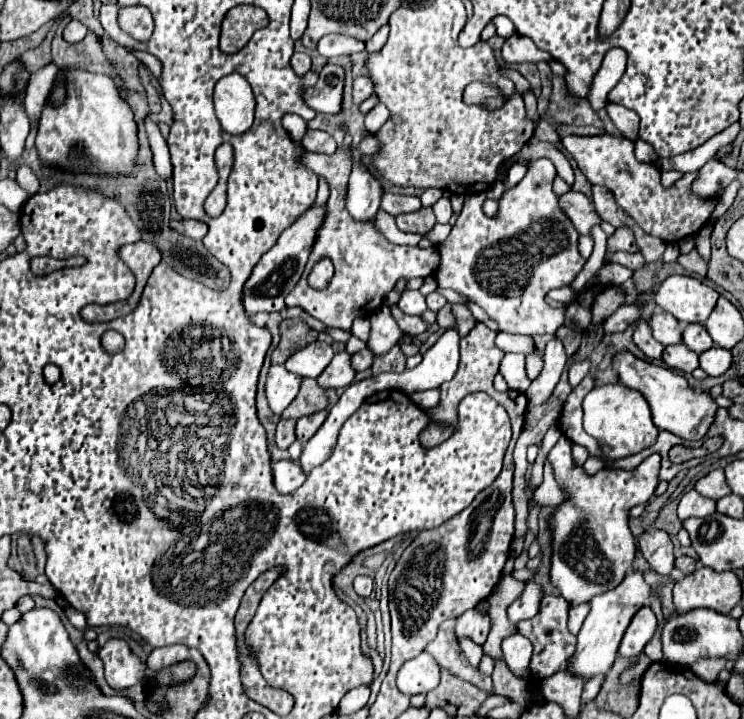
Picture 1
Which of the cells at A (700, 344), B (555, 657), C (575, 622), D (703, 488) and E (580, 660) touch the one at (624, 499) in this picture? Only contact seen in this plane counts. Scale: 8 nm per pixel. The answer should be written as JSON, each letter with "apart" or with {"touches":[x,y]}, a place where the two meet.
{"A":"apart","B":{"touches":[565,599]},"C":{"touches":[580,603]},"D":"apart","E":{"touches":[612,588]}}

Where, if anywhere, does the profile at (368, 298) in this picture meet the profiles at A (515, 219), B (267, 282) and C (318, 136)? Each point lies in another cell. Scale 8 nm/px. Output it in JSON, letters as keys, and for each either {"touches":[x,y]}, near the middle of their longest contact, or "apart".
{"A":{"touches":[439,259]},"B":{"touches":[308,255]},"C":{"touches":[319,152]}}

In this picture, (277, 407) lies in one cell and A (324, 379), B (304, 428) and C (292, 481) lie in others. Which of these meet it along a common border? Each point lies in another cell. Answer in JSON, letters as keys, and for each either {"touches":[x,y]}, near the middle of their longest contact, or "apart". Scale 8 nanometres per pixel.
{"A":"apart","B":"apart","C":"apart"}

